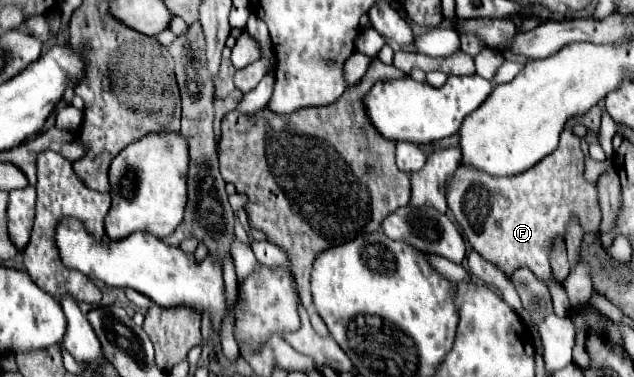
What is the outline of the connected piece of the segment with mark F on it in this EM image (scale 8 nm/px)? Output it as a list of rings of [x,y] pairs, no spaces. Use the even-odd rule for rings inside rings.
[[[565,128],[557,150],[523,174],[497,178],[475,170],[473,166],[459,166],[447,184],[447,204],[471,248],[485,260],[497,264],[507,276],[513,274],[513,270],[527,266],[533,274],[541,276],[541,280],[547,280],[557,316],[567,314],[569,300],[563,286],[551,280],[549,244],[555,236],[565,236],[565,228],[573,214],[579,216],[579,222],[587,232],[597,230],[601,222],[595,194],[597,188],[583,176],[583,152],[579,142],[581,140],[573,130]]]

